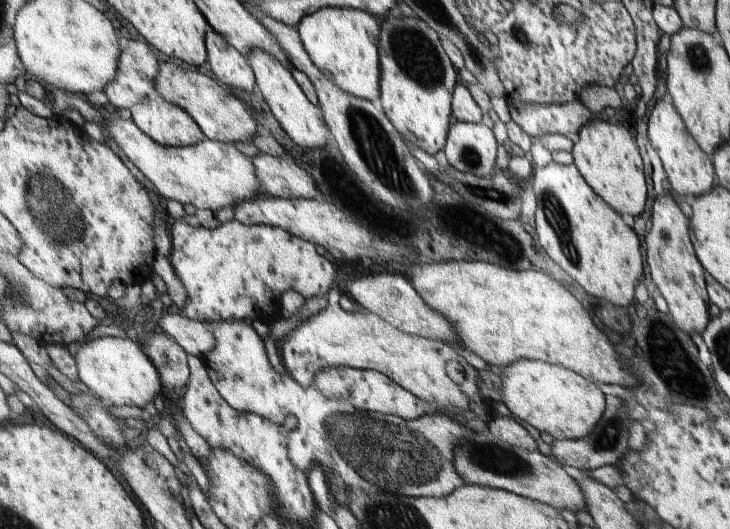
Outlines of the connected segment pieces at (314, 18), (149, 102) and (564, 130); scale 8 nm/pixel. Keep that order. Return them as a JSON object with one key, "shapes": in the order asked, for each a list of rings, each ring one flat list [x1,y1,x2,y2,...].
{"shapes":[[[321,8,299,20,295,26,309,60,343,92,377,104,379,100,379,38,381,28,373,14,351,8]],[[159,94,149,96,143,104,131,106,129,112,139,130,163,146,181,148,205,140,197,122,183,108,163,100]],[[579,100,571,102,571,104,549,104,549,106,521,106,521,104,511,104,509,106,509,114,511,120,529,134,529,138,539,138,545,134,577,134,583,126,587,126,589,122,593,122,593,112,583,106]]]}

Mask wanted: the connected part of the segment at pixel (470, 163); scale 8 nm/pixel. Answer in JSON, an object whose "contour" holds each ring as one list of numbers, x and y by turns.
{"contour":[[451,120,447,142,443,146,447,164,463,174,489,178,495,170,497,138,493,130,479,124]]}

